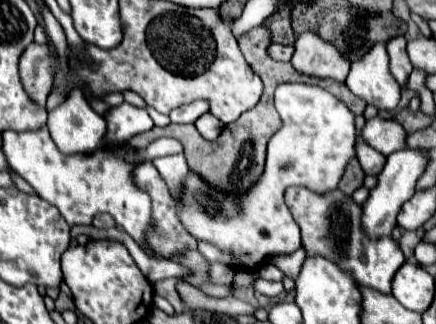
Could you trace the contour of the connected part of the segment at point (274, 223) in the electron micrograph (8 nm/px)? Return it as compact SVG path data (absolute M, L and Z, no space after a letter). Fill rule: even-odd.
M281 84L275 90L275 108L283 120L283 126L269 140L265 170L263 170L261 178L247 192L243 192L243 194L223 192L223 190L215 188L213 184L207 184L195 172L189 172L183 182L183 188L179 192L179 198L177 198L177 208L179 208L177 214L179 214L179 220L183 220L181 224L185 226L185 230L195 240L209 242L209 244L217 246L219 250L229 252L237 260L233 264L233 268L237 268L237 270L253 272L259 268L259 264L263 264L267 258L271 258L275 254L291 254L291 252L299 250L301 234L299 234L297 222L289 214L289 208L283 200L285 190L289 186L303 186L303 188L325 190L325 192L333 190L333 188L337 188L339 180L343 178L347 164L355 158L355 142L357 142L357 130L355 130L355 122L353 122L355 116L341 100L337 100L325 88L313 86L313 84ZM207 208L219 208L219 212L211 214L211 212L207 212Z

